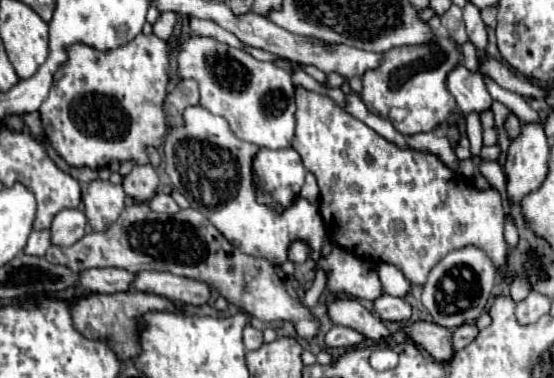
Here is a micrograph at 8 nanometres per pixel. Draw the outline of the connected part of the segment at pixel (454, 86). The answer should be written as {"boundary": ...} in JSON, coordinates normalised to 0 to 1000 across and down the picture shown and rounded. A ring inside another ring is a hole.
{"boundary":[[[830,161],[827,177],[819,177],[805,204],[809,241],[819,251],[827,283],[845,304],[848,294],[870,299],[874,288],[884,288],[888,257],[877,235],[877,220],[866,193],[856,193],[838,177]]]}

